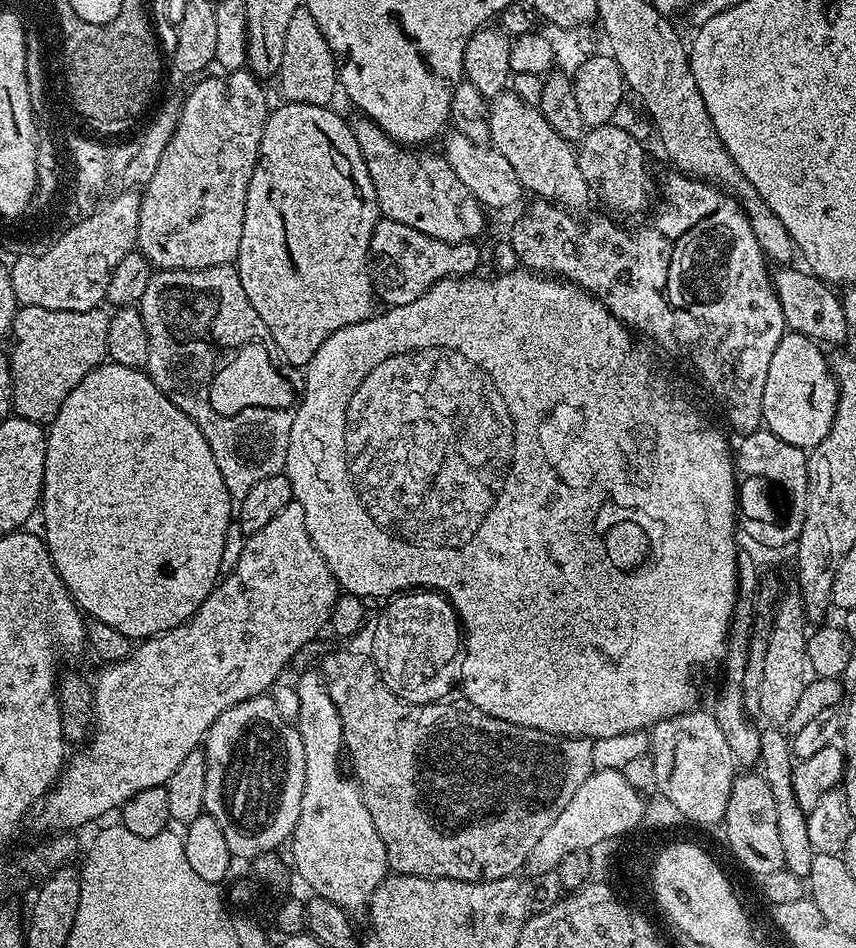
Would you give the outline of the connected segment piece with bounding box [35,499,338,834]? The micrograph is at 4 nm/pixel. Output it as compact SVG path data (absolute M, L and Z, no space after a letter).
M294 499L288 503L274 522L269 522L261 532L255 532L249 536L245 542L245 549L242 550L242 556L238 561L237 568L225 575L212 589L212 593L198 606L198 610L193 614L192 619L184 624L179 624L177 628L170 629L169 632L163 632L160 636L149 636L147 640L141 640L133 647L132 653L126 660L117 660L104 666L104 669L94 676L94 699L96 702L96 715L94 717L94 735L81 747L76 753L71 753L66 767L60 774L59 780L53 784L52 789L48 791L47 796L40 801L38 811L35 813L36 824L44 834L68 834L73 830L71 828L80 828L83 824L88 824L91 820L96 820L99 816L104 816L107 812L115 813L123 808L124 803L138 790L150 790L158 788L168 783L170 774L182 766L186 754L197 751L204 743L204 737L208 735L210 726L230 706L238 706L255 696L265 695L269 691L268 687L279 678L284 672L284 667L296 656L299 648L304 648L323 628L329 623L329 615L336 604L338 597L338 585L330 566L318 554L310 534L306 530L306 518L302 506Z

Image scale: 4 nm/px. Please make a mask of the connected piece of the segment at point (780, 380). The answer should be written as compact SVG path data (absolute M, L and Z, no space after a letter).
M785 331L782 342L774 350L770 371L766 373L766 391L762 394L763 427L778 434L782 442L811 450L830 434L840 388L832 373L829 357L817 341L794 331Z

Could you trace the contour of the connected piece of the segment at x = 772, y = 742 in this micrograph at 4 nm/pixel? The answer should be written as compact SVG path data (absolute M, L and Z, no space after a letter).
M765 727L760 734L758 768L770 786L770 794L774 794L774 810L778 810L778 834L782 841L784 868L793 872L794 875L806 878L810 874L814 851L807 829L807 815L802 810L802 806L798 806L798 798L794 798L793 767L794 757L789 737L779 727Z

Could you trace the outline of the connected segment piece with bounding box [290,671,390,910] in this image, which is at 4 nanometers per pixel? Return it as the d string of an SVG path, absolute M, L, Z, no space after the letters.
M319 671L301 674L296 684L296 704L294 723L306 754L306 782L302 810L290 837L292 864L312 896L326 898L345 910L367 909L374 890L389 875L388 851L378 838L378 830L374 830L374 818L366 810L360 785L340 769L340 756L342 760L345 751L344 727Z

